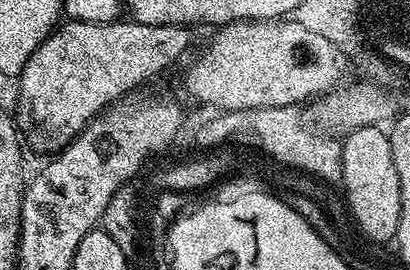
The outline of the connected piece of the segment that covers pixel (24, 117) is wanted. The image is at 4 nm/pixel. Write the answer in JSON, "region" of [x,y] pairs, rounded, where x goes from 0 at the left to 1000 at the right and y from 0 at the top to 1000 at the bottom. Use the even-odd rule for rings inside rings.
{"region":[[[166,74],[120,119],[110,148],[78,189],[76,215],[44,285],[49,307],[44,444],[56,470],[59,459],[68,470],[66,530],[71,519],[83,544],[100,548],[102,559],[117,563],[115,570],[159,548],[224,456],[237,422],[251,419],[276,378],[322,348],[310,341],[327,337],[368,281],[405,263],[456,185],[459,159],[468,148],[466,126],[459,122],[466,115],[446,89],[356,96],[329,81],[302,85],[241,89]]]}

